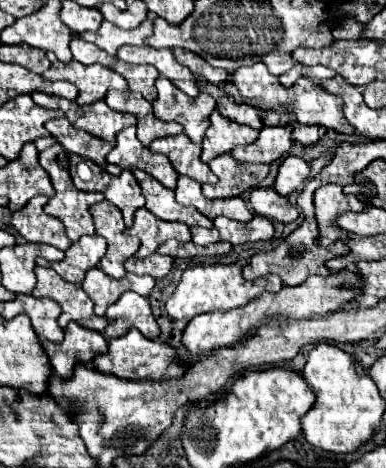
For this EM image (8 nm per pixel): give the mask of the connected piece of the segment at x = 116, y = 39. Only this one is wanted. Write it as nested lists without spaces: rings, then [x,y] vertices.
[[[147,18],[141,26],[133,28],[133,30],[115,28],[115,24],[107,24],[107,20],[105,20],[97,32],[83,32],[83,34],[79,34],[79,38],[99,46],[109,56],[115,56],[115,52],[125,44],[141,46],[143,40],[147,36],[151,36],[151,32],[153,32],[153,20],[151,18]]]

